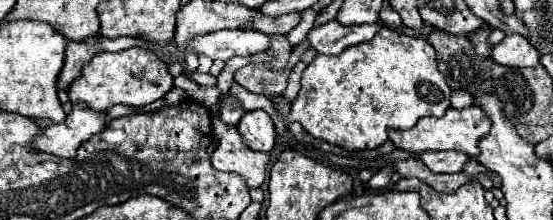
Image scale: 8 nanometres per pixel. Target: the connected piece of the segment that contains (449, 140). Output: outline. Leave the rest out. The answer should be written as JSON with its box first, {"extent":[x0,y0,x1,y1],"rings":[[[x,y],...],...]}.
{"extent":[389,106,491,156],"rings":[[[471,106],[471,108],[463,108],[463,110],[455,110],[449,108],[447,114],[443,118],[421,118],[413,128],[409,130],[389,130],[389,140],[401,148],[401,150],[409,150],[409,152],[425,152],[425,150],[457,150],[457,152],[465,152],[467,156],[479,156],[479,140],[481,136],[487,136],[491,128],[491,120],[489,116],[485,116],[485,112],[479,106]]]}

